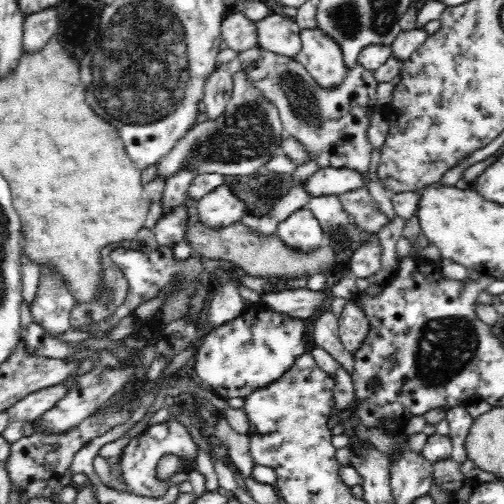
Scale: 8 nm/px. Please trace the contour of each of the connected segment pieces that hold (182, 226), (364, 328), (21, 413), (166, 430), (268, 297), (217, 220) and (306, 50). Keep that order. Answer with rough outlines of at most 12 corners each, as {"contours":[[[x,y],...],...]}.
{"contours":[[[174,209],[154,226],[156,242],[174,247],[185,240],[189,214]],[[357,298],[339,317],[339,337],[352,353],[362,345],[368,319]],[[62,383],[28,394],[5,411],[8,442],[22,437],[66,394]],[[178,419],[148,426],[123,448],[121,470],[139,497],[164,497],[164,454],[197,456]],[[306,288],[260,296],[266,311],[308,320],[325,294]],[[226,183],[200,197],[200,221],[231,226],[248,203]],[[317,26],[300,30],[295,59],[322,89],[347,70],[340,45]]]}

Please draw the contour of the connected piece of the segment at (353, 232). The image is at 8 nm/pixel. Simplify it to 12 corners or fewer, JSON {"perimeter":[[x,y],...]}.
{"perimeter":[[334,194],[311,197],[306,208],[323,232],[346,228],[354,250],[369,239],[363,236]]}

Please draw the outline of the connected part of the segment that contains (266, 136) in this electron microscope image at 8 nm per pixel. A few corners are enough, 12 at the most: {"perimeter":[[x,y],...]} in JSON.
{"perimeter":[[233,74],[218,118],[158,161],[158,179],[254,176],[280,153],[278,109]]}

